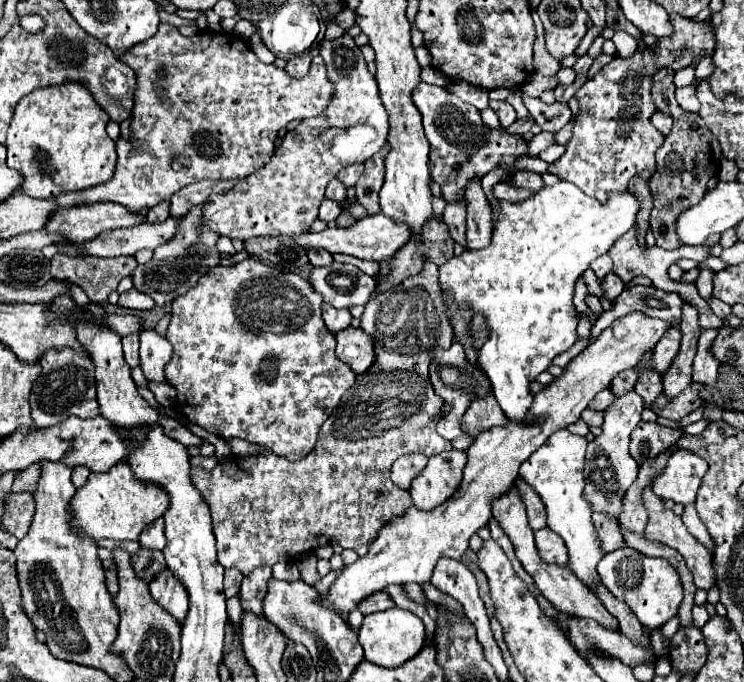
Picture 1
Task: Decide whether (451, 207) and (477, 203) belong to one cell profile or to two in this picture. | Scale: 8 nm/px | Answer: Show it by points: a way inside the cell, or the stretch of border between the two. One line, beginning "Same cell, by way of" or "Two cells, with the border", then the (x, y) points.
Two cells, with the border (463, 199), (466, 201), (465, 205), (467, 210), (465, 233), (466, 248)

